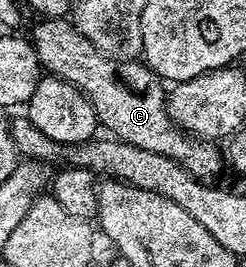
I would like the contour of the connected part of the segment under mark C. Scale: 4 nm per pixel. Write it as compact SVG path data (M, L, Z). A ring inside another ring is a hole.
M39 19L29 32L32 49L39 65L50 76L61 81L67 81L75 89L80 89L87 102L95 112L98 124L108 129L112 138L129 143L133 147L141 147L145 151L153 151L157 155L165 155L200 179L215 179L219 172L225 169L225 157L222 152L214 149L212 142L200 139L174 124L167 116L167 99L160 78L155 76L152 69L147 68L142 60L132 59L118 65L112 58L103 56L94 49L87 39L81 36L74 27L63 19Z

